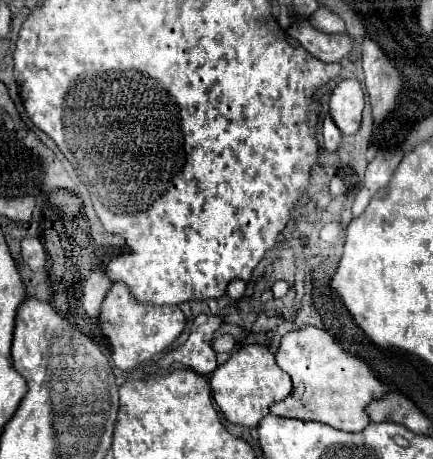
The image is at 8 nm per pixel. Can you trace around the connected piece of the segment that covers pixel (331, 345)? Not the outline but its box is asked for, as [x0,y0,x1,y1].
[270,325,390,433]

